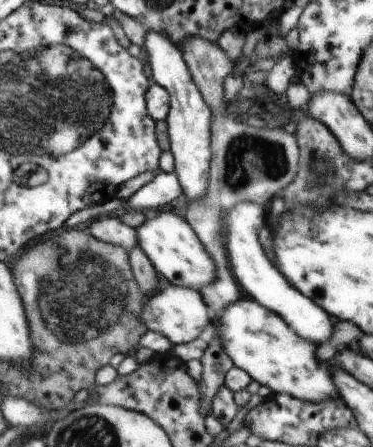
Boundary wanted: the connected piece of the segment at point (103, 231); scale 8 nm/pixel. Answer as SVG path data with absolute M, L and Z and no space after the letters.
M107 217L94 220L85 225L84 228L96 239L109 244L120 245L129 252L139 246L136 228L118 218Z

